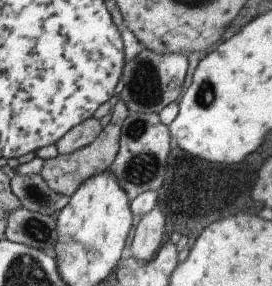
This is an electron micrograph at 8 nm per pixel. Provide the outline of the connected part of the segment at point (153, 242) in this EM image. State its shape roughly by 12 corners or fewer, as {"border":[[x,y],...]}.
{"border":[[157,205],[139,217],[129,252],[149,262],[163,242]]}

